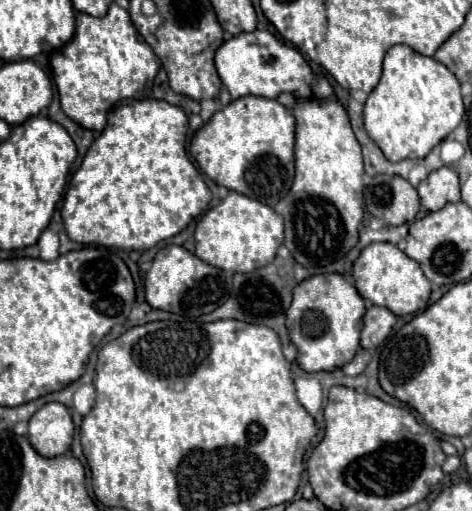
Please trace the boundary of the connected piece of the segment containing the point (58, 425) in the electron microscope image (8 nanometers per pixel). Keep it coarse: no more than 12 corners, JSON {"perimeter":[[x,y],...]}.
{"perimeter":[[49,402],[29,420],[41,456],[69,452],[71,410]]}

